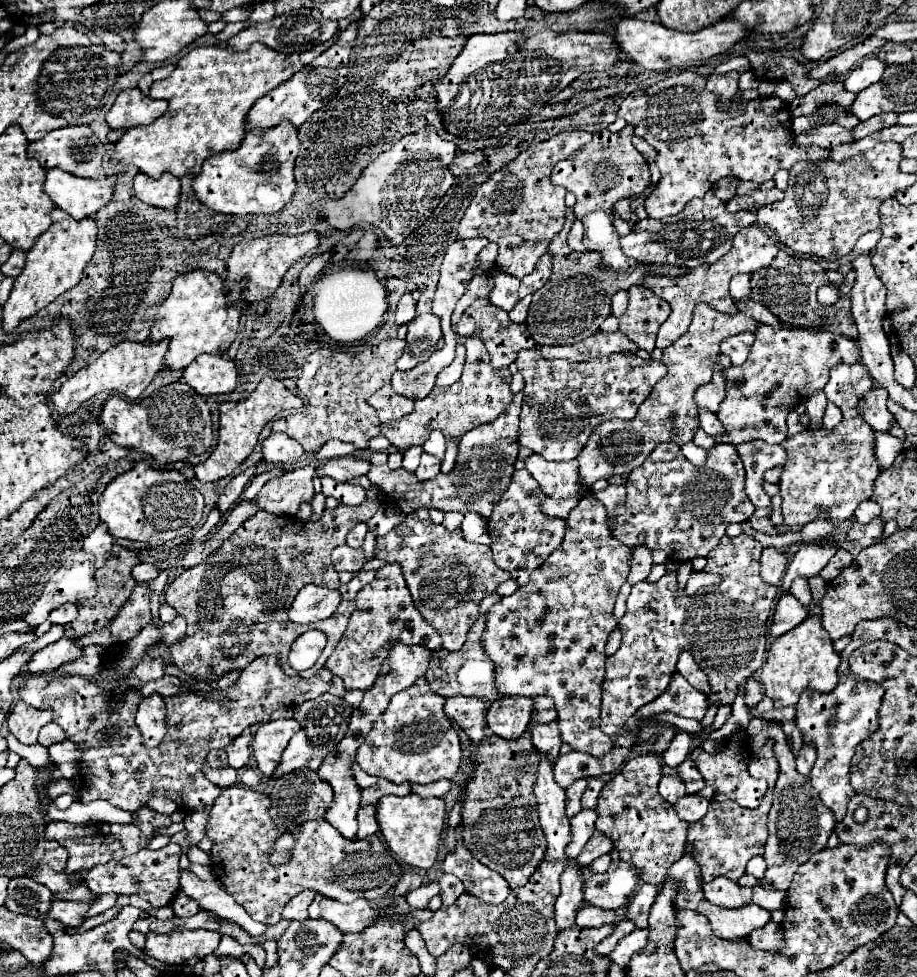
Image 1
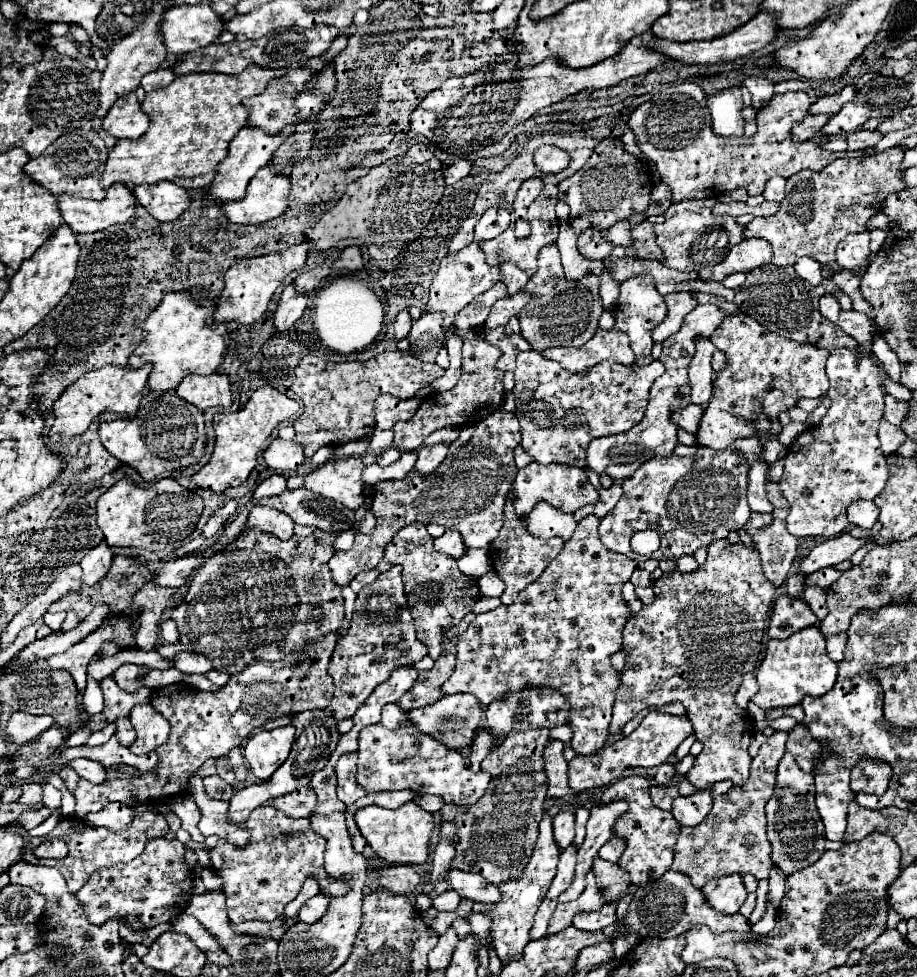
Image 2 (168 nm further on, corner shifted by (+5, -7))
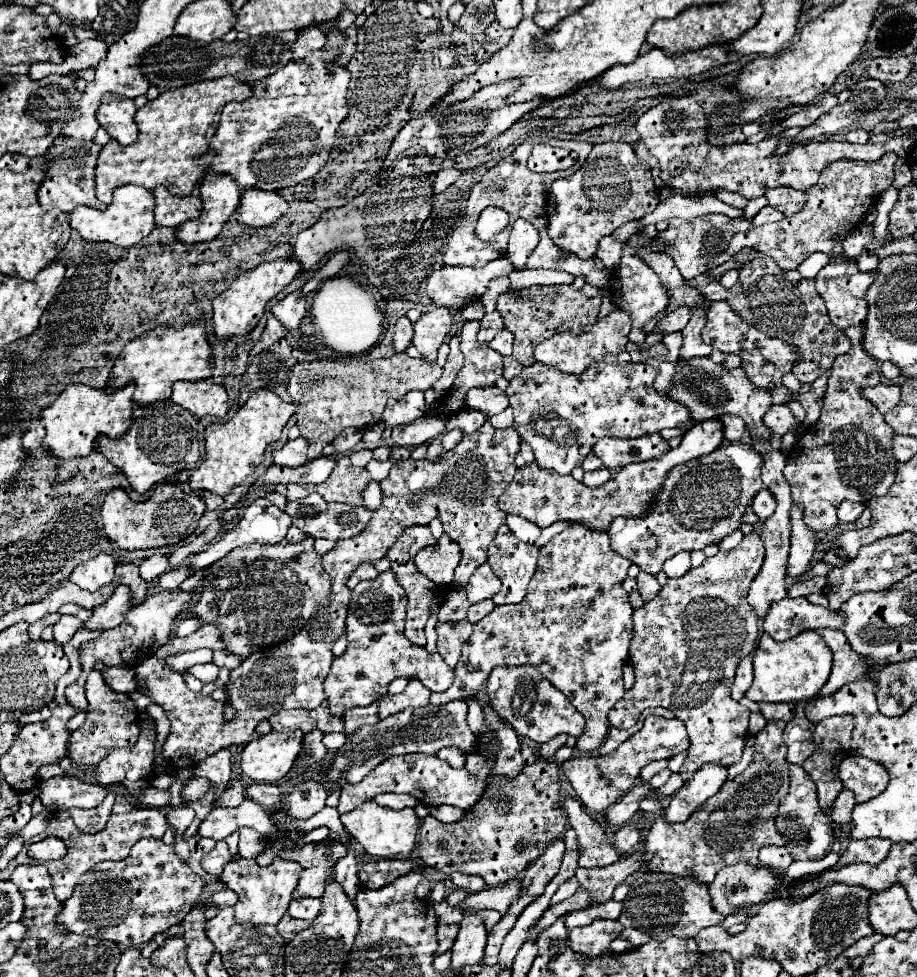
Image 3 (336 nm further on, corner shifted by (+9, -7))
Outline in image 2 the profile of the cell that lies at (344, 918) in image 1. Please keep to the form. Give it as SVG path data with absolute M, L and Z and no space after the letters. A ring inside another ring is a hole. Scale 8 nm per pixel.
M317 894L299 910L299 920L305 924L313 924L327 912L327 906L329 906L329 898L325 894Z

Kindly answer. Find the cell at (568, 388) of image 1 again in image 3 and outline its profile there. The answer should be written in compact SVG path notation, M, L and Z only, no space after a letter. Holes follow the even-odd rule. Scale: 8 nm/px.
M537 362L515 376L505 390L515 414L513 428L533 448L541 468L569 474L583 464L599 438L639 438L663 428L679 428L691 418L687 408L653 388L655 376L653 366L633 362L599 362L583 374L563 374Z

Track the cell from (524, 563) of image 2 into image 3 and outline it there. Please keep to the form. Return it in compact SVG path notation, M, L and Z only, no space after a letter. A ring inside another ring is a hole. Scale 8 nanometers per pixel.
M503 524L489 544L489 566L497 572L503 586L495 594L495 604L519 604L525 598L527 584L535 574L539 548L515 538Z

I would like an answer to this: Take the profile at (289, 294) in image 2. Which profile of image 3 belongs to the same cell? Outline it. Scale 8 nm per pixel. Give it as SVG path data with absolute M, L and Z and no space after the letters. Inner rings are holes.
M267 314L267 326L265 326L265 330L263 330L261 340L253 346L251 356L257 356L259 352L267 350L271 344L275 344L275 342L277 342L279 338L283 338L285 334L287 334L287 330L285 330L279 322L275 322L275 316L273 316L273 314Z

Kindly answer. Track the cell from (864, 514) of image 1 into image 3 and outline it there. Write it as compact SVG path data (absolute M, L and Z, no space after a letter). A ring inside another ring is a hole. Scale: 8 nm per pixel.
M843 502L843 504L837 508L839 522L845 522L845 524L855 522L855 520L861 516L863 510L865 510L865 506L859 504L859 502Z

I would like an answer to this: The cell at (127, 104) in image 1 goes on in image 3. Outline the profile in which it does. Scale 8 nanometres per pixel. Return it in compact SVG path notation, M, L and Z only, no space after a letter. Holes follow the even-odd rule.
M105 94L97 108L97 122L119 144L127 146L137 140L137 124L133 120L137 108L133 100L115 94Z

